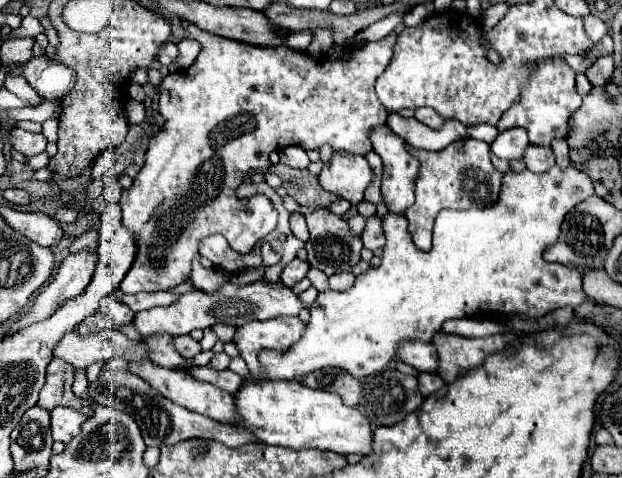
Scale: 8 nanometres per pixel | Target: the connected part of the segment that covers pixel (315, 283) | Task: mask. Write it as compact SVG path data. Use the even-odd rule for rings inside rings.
M311 268L311 270L309 270L307 278L311 280L311 286L313 286L313 288L317 288L319 292L323 292L323 290L327 290L327 288L329 288L329 284L327 284L327 276L325 276L325 274L321 274L321 272L319 272L319 270L315 270L315 268Z

